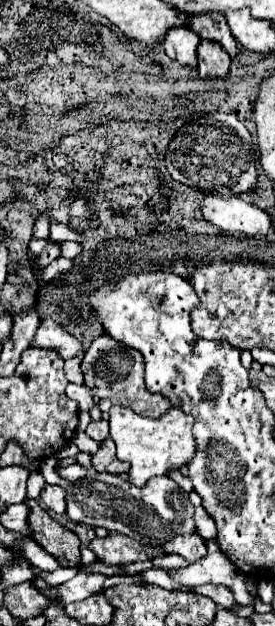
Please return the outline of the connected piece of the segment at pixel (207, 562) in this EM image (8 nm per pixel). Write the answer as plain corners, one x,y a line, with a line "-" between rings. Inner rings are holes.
214,539
208,541
208,553
200,561
188,565
186,569
172,569
170,577
174,577
176,583
196,587
196,585
224,585
234,593
236,603
240,605
252,605
254,599
248,595
244,577
238,575
236,567
226,559
224,551
218,547

